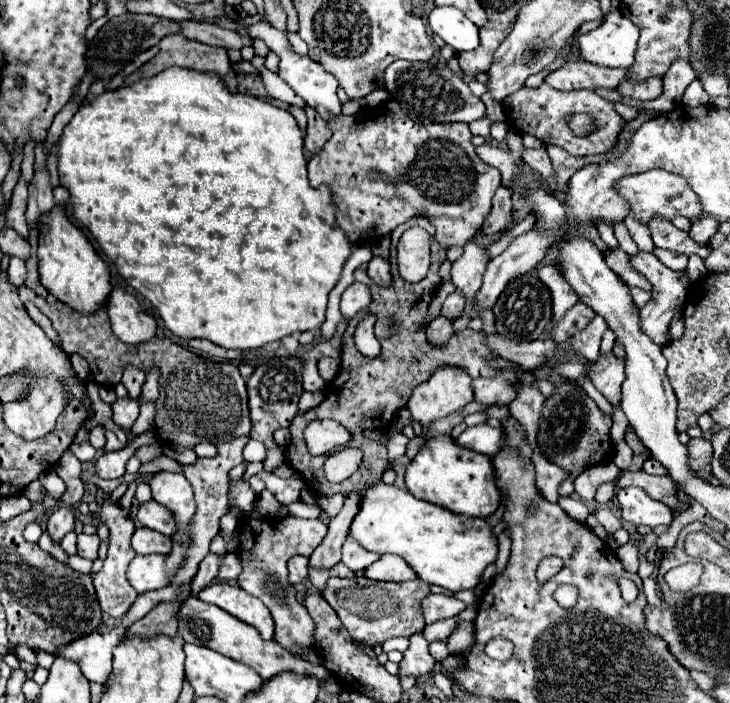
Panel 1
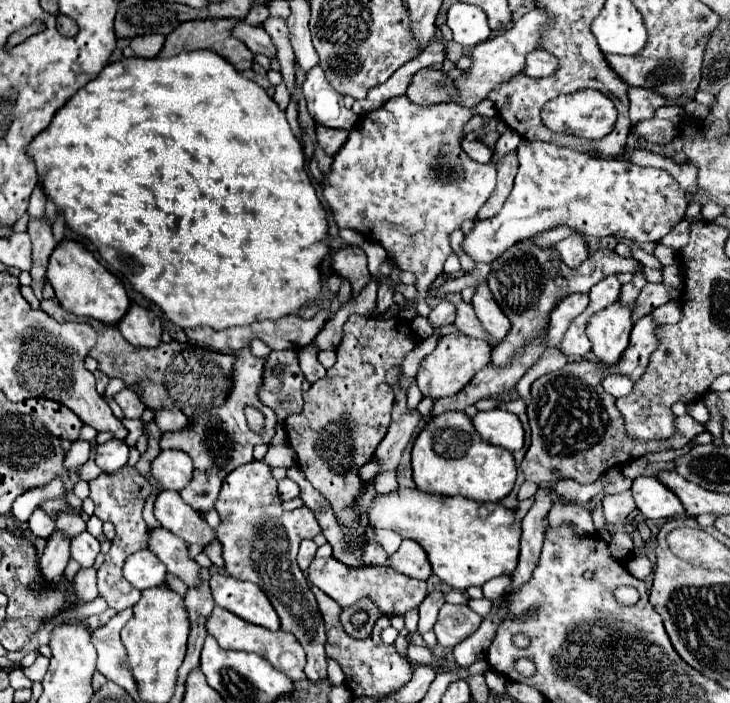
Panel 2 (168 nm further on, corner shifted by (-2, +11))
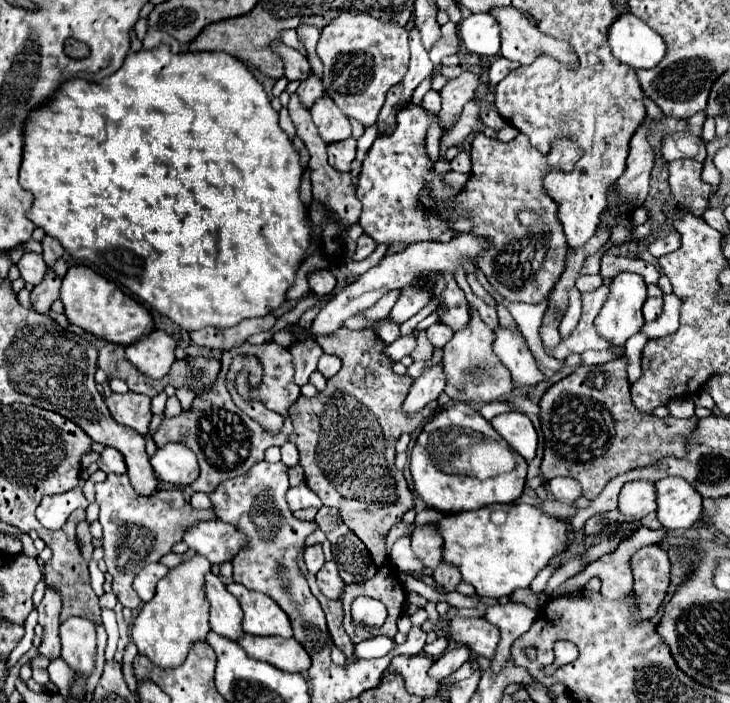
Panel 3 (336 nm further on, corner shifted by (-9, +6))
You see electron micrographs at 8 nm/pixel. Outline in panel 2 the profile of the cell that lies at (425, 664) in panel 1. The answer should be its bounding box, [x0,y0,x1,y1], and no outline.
[418,591,444,635]

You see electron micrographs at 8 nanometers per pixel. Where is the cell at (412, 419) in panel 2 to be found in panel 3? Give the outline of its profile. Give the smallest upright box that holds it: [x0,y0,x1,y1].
[403,364,445,412]

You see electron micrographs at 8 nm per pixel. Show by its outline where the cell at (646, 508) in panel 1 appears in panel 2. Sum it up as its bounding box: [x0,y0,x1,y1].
[630,477,686,519]

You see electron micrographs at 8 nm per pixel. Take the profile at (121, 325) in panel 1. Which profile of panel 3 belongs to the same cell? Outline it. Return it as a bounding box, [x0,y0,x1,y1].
[125,330,175,378]

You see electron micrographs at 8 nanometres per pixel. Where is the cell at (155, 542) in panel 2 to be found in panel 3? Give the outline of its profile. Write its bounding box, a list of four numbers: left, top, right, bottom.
[205,574,245,642]

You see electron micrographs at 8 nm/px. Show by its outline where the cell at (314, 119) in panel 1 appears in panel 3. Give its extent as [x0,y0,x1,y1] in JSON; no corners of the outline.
[327,138,357,172]

